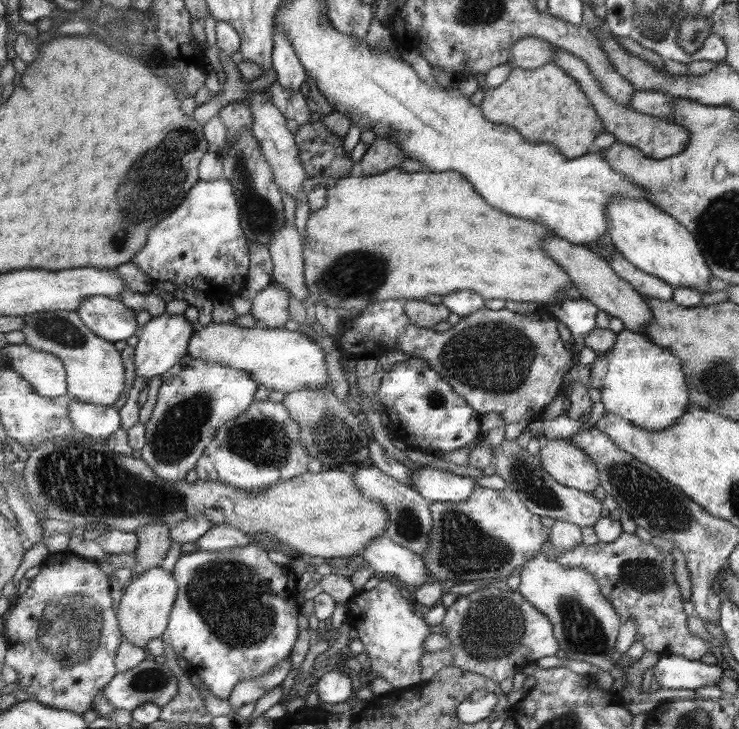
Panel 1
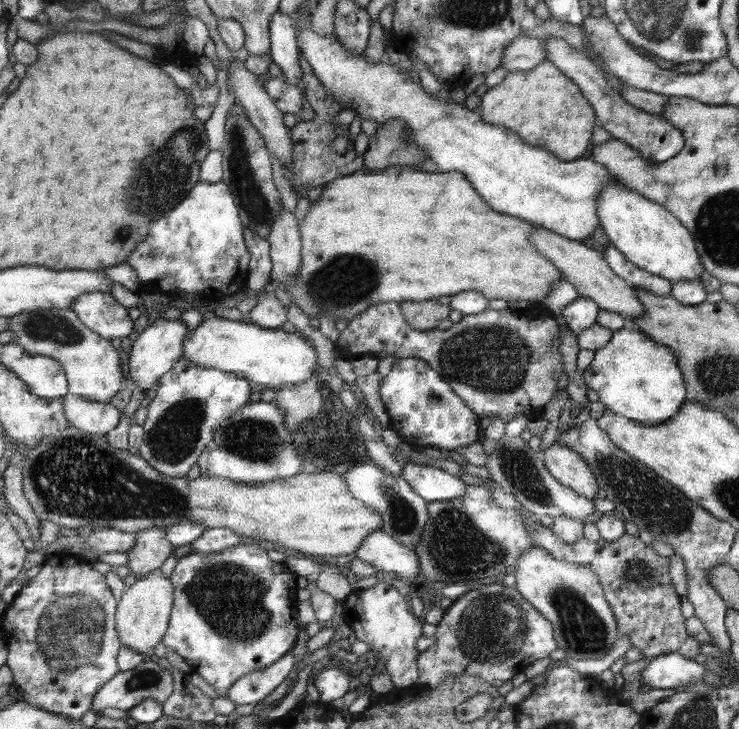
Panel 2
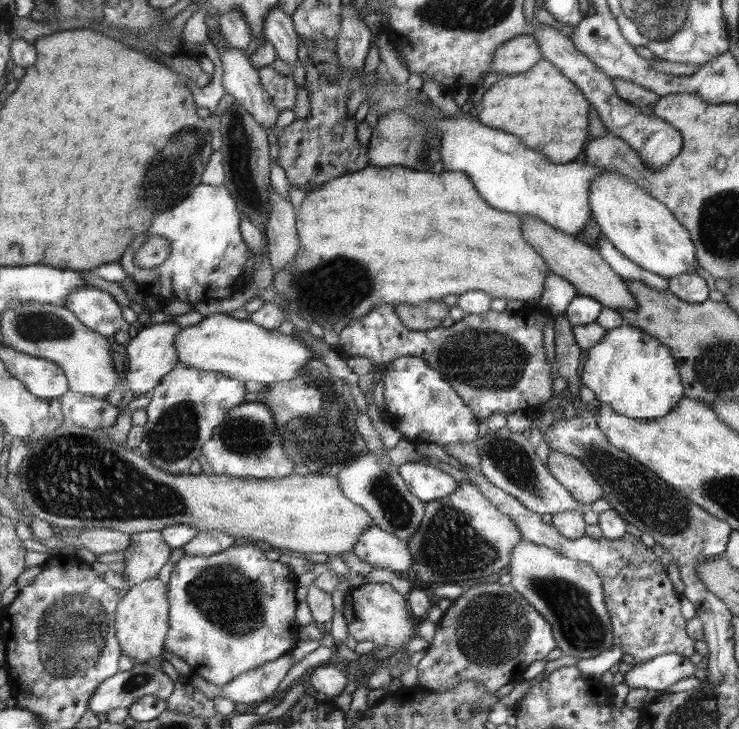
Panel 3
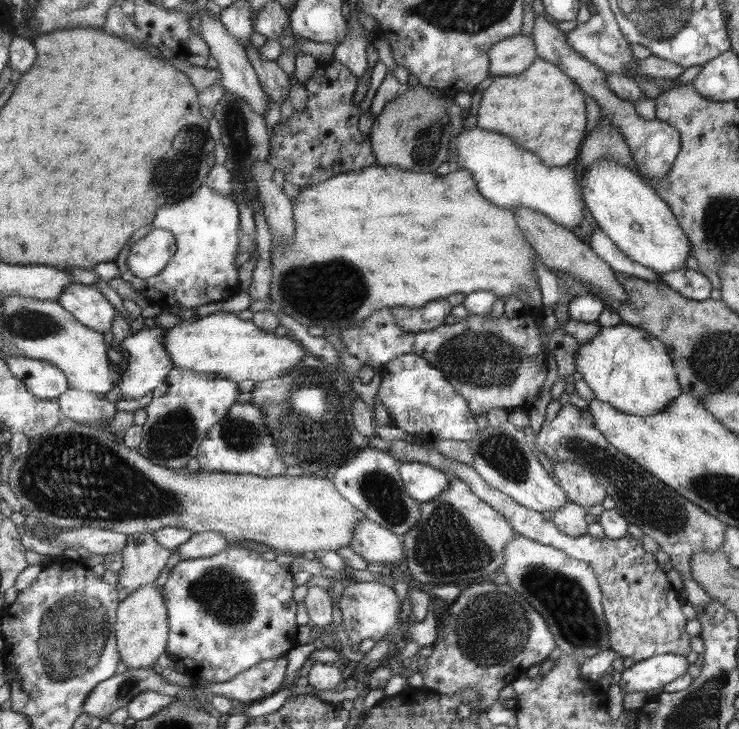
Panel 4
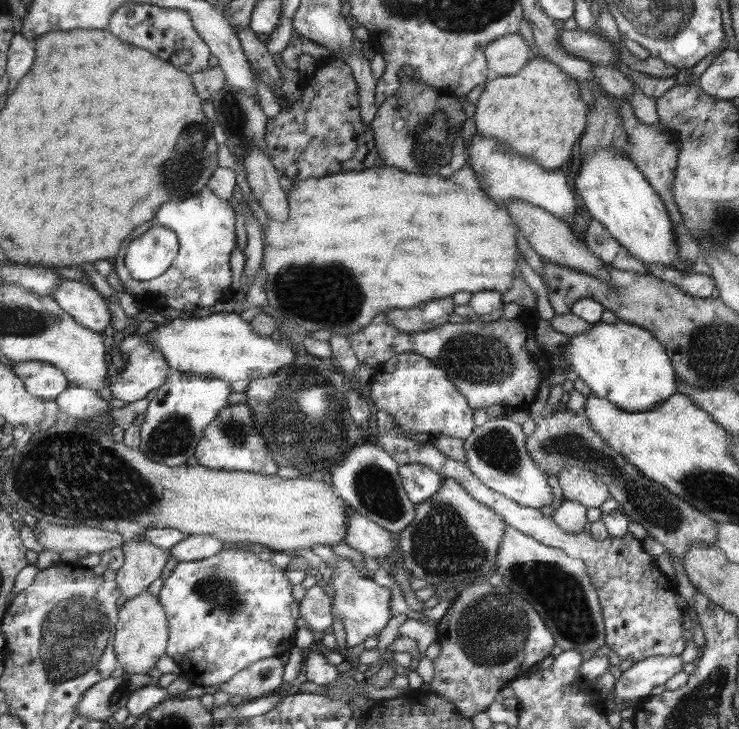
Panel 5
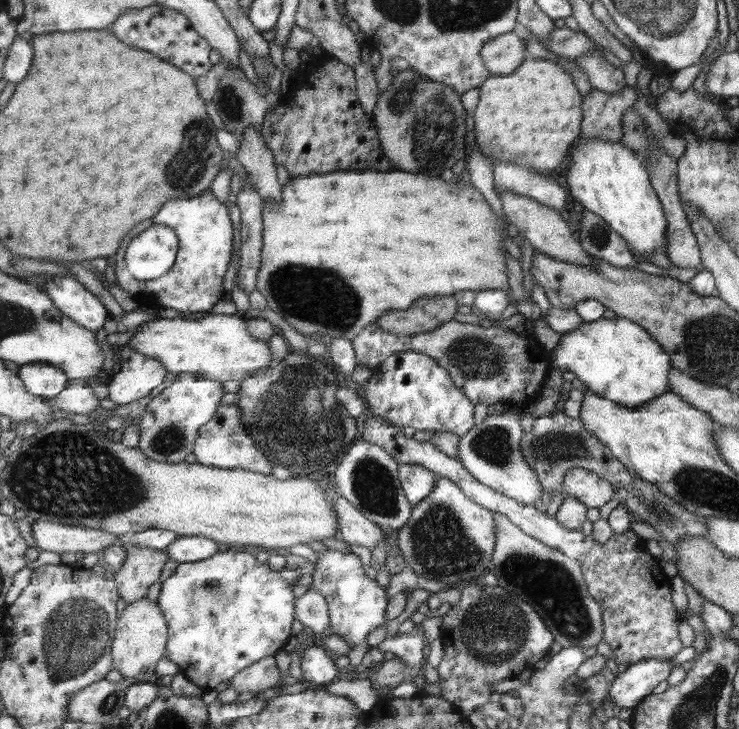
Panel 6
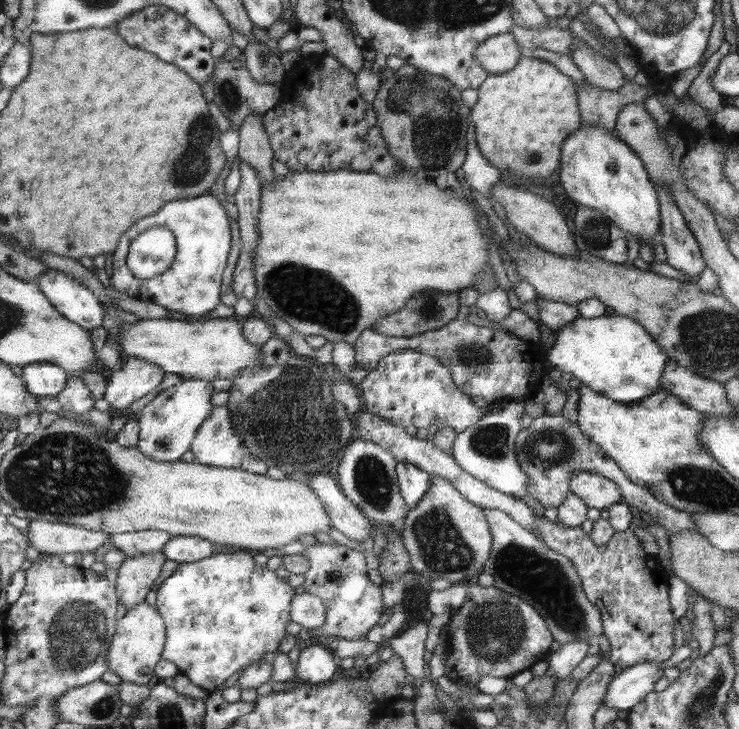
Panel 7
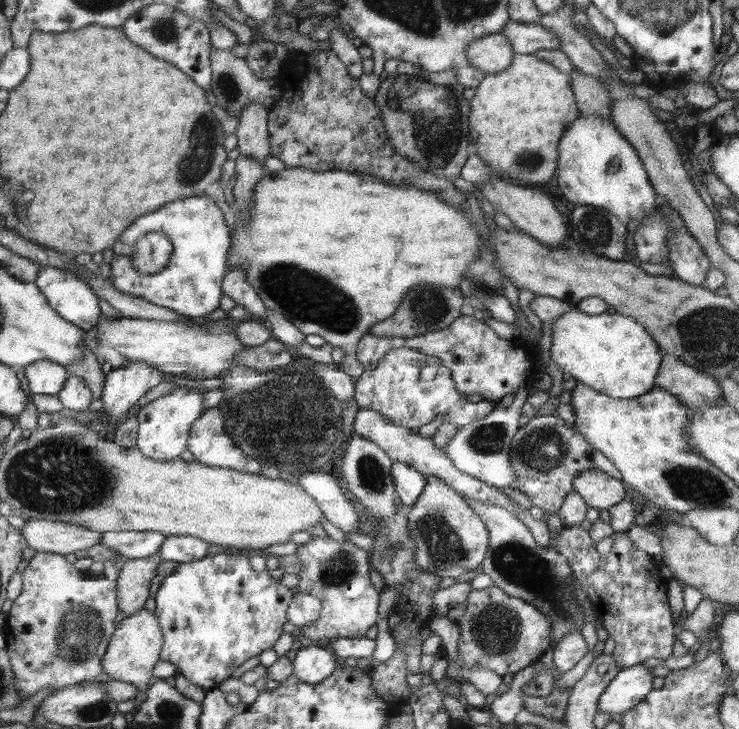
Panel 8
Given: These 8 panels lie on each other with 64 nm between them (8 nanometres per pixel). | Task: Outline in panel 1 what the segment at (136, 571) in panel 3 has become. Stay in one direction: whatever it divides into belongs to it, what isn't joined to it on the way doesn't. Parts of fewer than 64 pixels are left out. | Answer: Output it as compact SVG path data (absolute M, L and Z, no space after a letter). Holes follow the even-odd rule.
M151 523L139 527L134 532L138 537L138 546L133 552L135 568L143 572L160 566L170 544L170 529L165 523Z

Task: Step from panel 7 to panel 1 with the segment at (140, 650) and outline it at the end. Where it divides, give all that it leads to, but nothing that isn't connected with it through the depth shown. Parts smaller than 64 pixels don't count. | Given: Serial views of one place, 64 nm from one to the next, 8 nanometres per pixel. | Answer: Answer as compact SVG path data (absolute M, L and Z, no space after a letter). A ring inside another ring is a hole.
M157 566L139 572L135 581L122 592L117 609L119 631L123 633L123 639L145 650L149 640L165 632L170 610L174 606L175 594L178 594L178 587L171 571Z

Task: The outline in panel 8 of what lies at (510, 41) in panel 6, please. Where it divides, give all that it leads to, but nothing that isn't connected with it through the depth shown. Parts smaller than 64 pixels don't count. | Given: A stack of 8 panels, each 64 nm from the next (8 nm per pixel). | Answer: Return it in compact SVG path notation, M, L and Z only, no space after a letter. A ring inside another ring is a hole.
M503 33L487 34L470 42L466 51L467 61L482 70L493 74L507 69L514 58L514 50Z

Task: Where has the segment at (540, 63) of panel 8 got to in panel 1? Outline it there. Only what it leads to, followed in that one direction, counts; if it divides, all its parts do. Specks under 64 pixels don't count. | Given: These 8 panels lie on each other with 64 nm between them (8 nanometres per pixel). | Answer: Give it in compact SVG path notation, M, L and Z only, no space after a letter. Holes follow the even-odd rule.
M554 62L533 70L511 68L504 82L484 92L479 110L491 122L507 122L507 126L519 128L519 134L531 138L531 142L551 142L568 159L582 157L593 138L604 131L601 118L581 86ZM553 120L555 130L531 130L553 128Z

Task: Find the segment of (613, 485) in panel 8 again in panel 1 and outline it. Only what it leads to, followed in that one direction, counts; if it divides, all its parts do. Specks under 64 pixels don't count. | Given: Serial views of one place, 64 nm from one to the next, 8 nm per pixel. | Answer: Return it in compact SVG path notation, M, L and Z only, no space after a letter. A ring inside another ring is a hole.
M541 439L542 468L560 485L598 494L598 470L589 455L566 439Z

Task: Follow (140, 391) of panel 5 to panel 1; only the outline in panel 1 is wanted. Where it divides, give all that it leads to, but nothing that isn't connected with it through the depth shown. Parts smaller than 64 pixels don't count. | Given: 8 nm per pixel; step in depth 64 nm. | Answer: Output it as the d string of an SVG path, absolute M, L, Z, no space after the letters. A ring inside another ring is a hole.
M163 312L151 318L141 328L141 336L133 347L134 376L143 377L148 382L152 376L166 373L186 356L187 344L194 332L195 328L191 327L183 314L167 315Z

